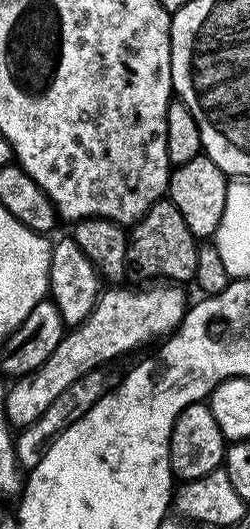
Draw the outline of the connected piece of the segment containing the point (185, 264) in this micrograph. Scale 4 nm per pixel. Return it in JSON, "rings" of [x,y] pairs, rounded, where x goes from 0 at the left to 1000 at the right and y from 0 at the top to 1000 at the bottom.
{"rings":[[[672,374],[636,376],[600,388],[568,412],[548,414],[520,437],[512,493],[524,510],[580,520],[592,531],[684,531],[704,539],[748,537],[780,524],[784,474],[792,456],[744,433],[744,416]]]}

